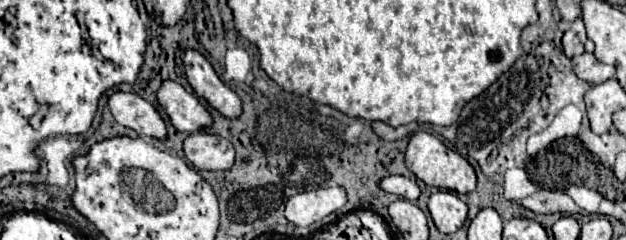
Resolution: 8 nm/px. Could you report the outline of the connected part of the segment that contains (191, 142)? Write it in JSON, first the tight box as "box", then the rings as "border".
{"box":[184,134,234,170],"border":[[[190,134],[184,140],[184,156],[196,170],[230,170],[234,166],[234,146],[216,134]]]}

